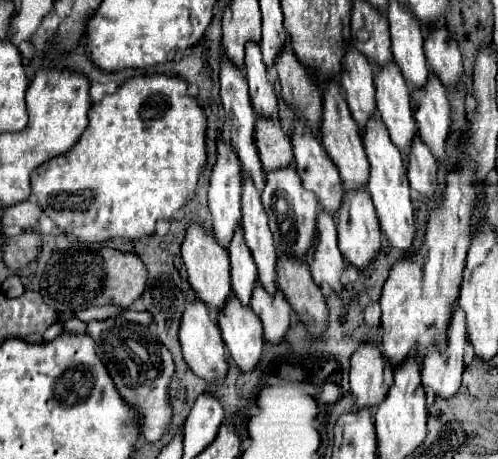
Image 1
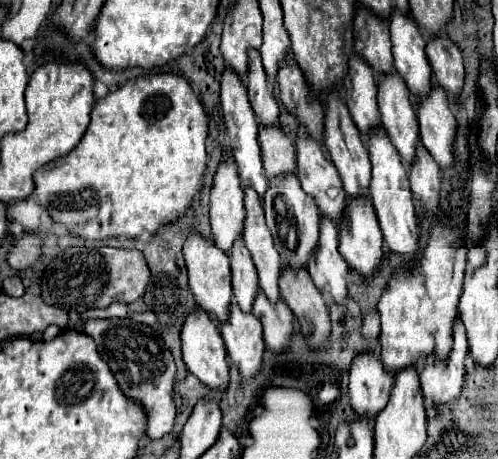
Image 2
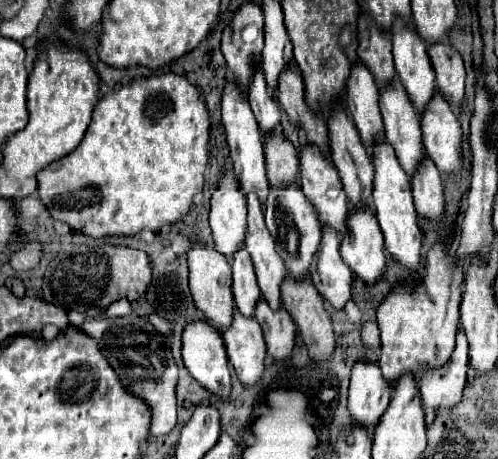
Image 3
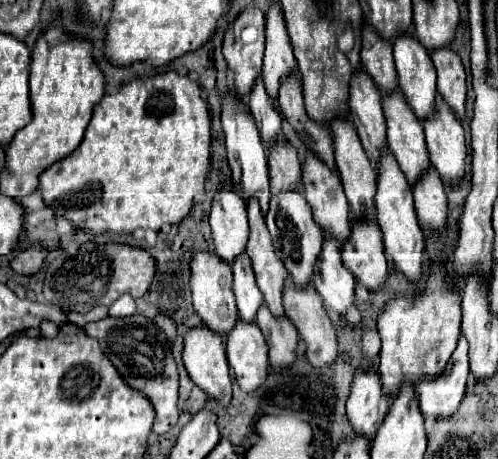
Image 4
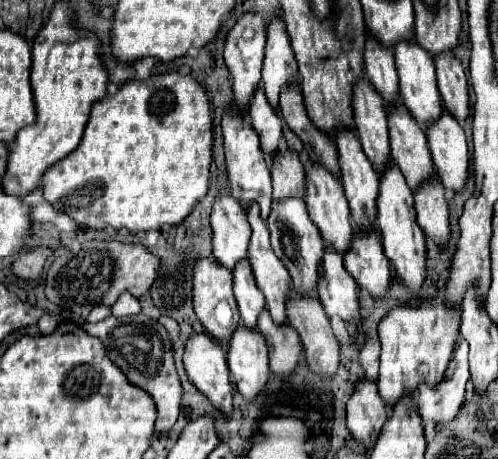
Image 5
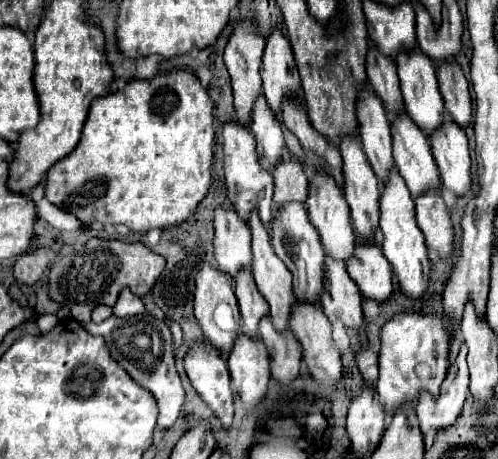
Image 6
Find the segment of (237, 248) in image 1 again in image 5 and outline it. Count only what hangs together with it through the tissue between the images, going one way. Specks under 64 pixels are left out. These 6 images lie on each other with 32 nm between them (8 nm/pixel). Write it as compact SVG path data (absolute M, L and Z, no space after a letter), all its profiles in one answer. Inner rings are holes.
M242 264L234 272L234 296L238 300L242 326L254 330L260 312L266 310L266 300L264 296L260 296L260 290L256 288L250 264Z

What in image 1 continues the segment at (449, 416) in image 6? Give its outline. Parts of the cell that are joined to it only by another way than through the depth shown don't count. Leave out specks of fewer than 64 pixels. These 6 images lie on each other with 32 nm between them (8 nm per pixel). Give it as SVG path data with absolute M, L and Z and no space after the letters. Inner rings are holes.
M456 306L452 316L452 326L448 328L448 348L438 352L430 348L424 358L422 368L422 386L428 394L428 400L448 400L458 394L464 374L464 348L466 348L466 328L464 328L464 312Z

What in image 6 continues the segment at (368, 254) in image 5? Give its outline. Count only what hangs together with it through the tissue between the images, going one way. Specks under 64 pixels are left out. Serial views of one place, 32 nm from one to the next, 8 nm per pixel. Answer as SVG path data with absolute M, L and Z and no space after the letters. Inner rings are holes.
M356 242L356 256L346 264L346 268L364 298L384 304L392 296L392 270L378 244L360 246Z

